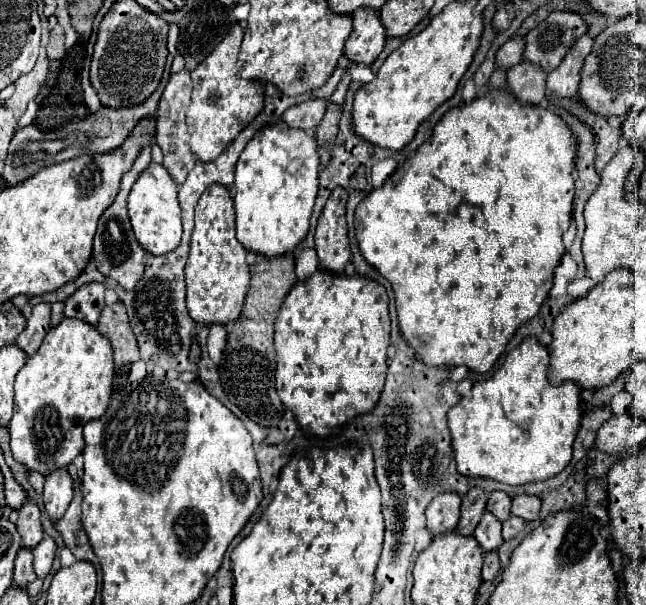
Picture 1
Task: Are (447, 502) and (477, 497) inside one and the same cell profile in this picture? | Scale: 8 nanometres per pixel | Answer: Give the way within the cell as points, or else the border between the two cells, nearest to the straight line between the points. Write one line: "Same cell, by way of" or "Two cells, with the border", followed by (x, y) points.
Two cells, with the border (456, 530), (461, 515), (462, 496)

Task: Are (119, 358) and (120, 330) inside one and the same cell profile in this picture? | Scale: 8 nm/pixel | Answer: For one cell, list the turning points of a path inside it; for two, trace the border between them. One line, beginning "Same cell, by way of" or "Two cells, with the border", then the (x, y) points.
Same cell, by way of (123, 345)

